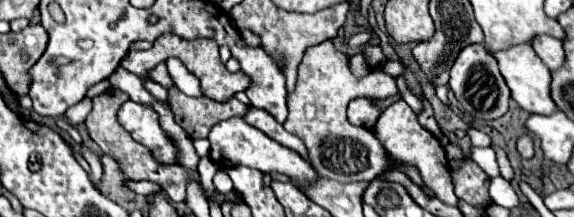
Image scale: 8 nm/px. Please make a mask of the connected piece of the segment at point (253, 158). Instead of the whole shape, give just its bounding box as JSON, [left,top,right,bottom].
[210,119,318,187]

